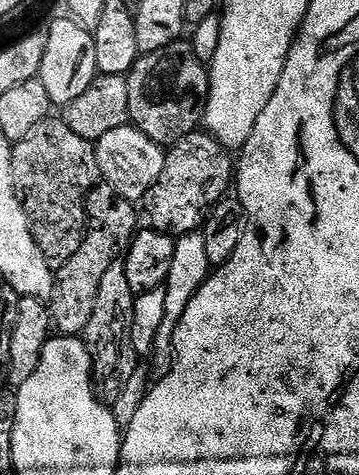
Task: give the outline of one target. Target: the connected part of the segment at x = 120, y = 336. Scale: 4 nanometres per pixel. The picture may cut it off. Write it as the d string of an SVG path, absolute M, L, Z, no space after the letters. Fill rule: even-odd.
M121 260L114 262L101 278L93 316L81 335L91 355L95 390L99 393L100 400L104 402L114 402L117 398L121 398L121 390L125 390L125 386L129 386L129 382L137 376L135 372L137 355L133 342L130 341L130 326L133 324L136 297L136 292L129 286L129 278L125 276L123 262Z

